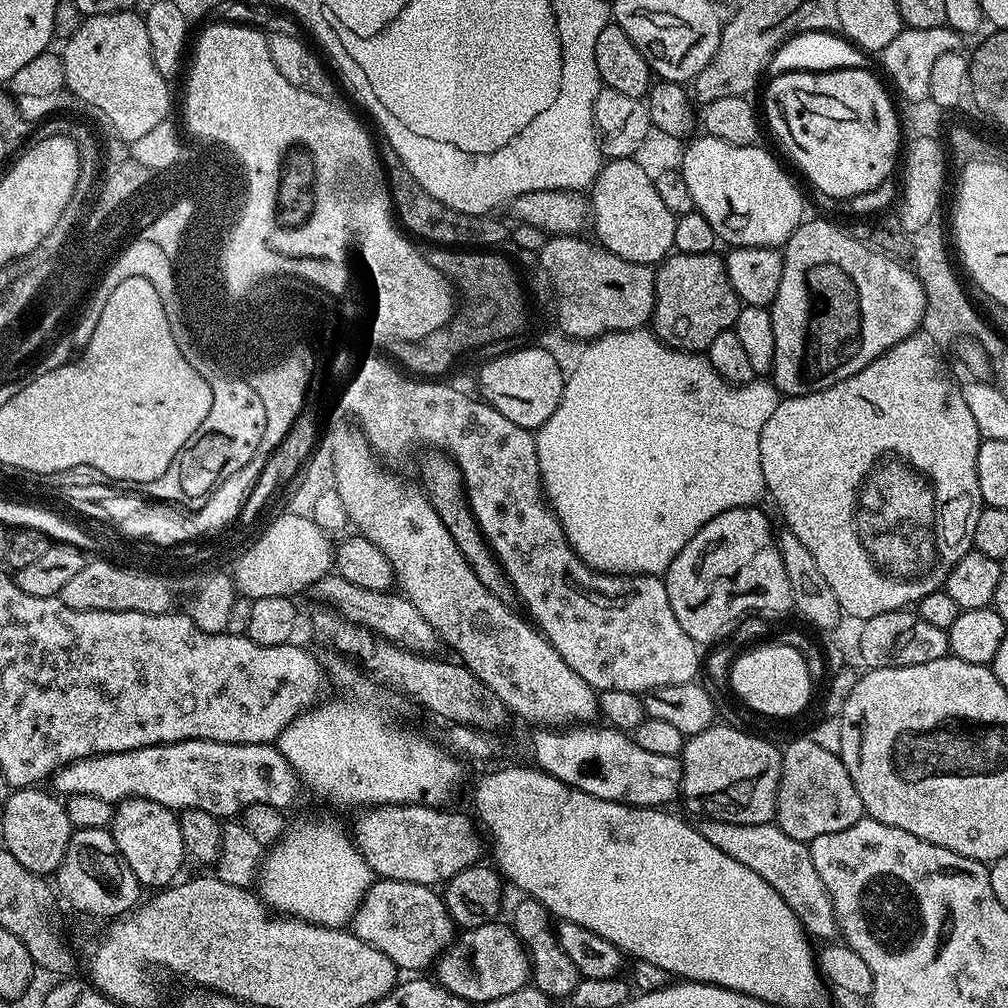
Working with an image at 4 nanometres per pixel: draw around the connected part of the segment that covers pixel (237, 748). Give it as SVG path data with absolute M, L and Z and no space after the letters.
M183 740L87 756L53 772L50 788L64 798L74 794L94 794L94 798L119 802L137 796L150 798L150 802L158 802L173 810L206 810L221 818L239 817L245 808L255 804L288 810L302 793L300 778L279 747L272 744L223 744L213 740Z

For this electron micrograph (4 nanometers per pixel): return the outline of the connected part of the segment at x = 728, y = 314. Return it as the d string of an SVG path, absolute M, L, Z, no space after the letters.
M676 252L656 268L656 305L650 328L670 348L707 353L710 342L735 325L741 307L738 294L730 284L723 255Z

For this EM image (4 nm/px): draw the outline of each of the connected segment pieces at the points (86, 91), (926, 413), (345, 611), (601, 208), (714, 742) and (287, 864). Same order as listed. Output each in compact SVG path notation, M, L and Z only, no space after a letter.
M129 10L81 19L78 30L63 41L62 55L67 91L93 104L112 123L113 130L121 136L122 141L128 142L133 136L140 136L140 132L150 132L148 128L158 126L167 118L169 81L158 74L158 66L154 66L154 58L150 54L150 34L146 34L146 22L139 11Z
M923 330L912 336L907 336L902 342L890 346L874 362L870 362L858 374L830 386L826 390L811 392L805 396L790 396L781 399L779 406L770 414L769 421L762 428L762 478L767 495L772 496L774 503L780 507L784 515L787 531L793 532L814 554L814 562L818 562L818 571L826 577L830 590L834 590L834 598L838 598L840 611L845 617L853 616L856 622L874 618L874 614L898 612L909 606L919 605L926 594L941 591L944 579L950 570L968 552L973 551L974 525L978 523L978 514L982 507L980 491L978 490L978 450L981 438L978 425L970 410L966 407L966 398L961 385L952 381L944 360L940 357L942 348Z
M329 574L318 578L310 589L310 596L320 600L316 602L321 605L333 608L344 619L363 625L391 644L397 644L399 648L407 648L408 651L417 654L435 653L438 635L434 626L430 626L430 622L422 618L418 606L414 606L414 602L407 600L399 591L366 590L362 586L354 586L354 582L342 578L339 574Z
M636 158L608 160L601 167L590 189L590 220L594 228L596 224L596 230L600 234L599 243L607 252L618 254L618 258L626 258L626 262L656 266L674 249L676 217L662 203L653 173L648 173L638 161Z
M717 722L687 737L679 758L682 762L682 804L696 818L731 824L767 824L775 817L782 752L770 741Z
M328 820L291 825L263 857L258 873L260 899L285 916L297 916L327 928L344 928L374 879L372 867L356 849L355 839L344 832Z

